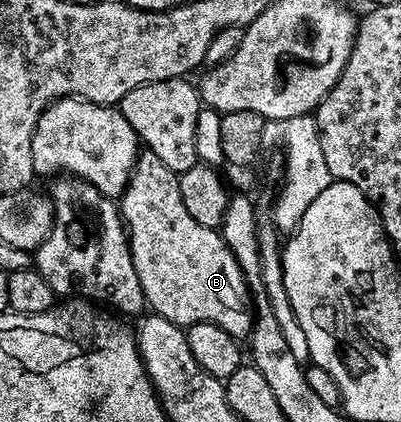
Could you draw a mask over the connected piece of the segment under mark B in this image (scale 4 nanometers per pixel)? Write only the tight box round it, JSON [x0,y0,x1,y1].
[117,154,252,337]

